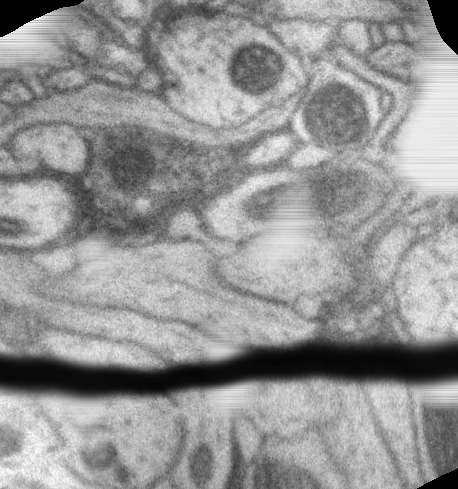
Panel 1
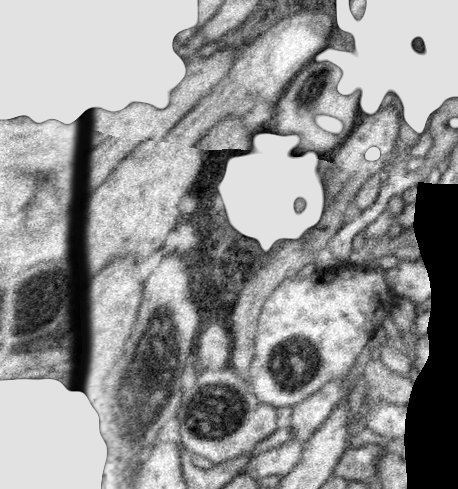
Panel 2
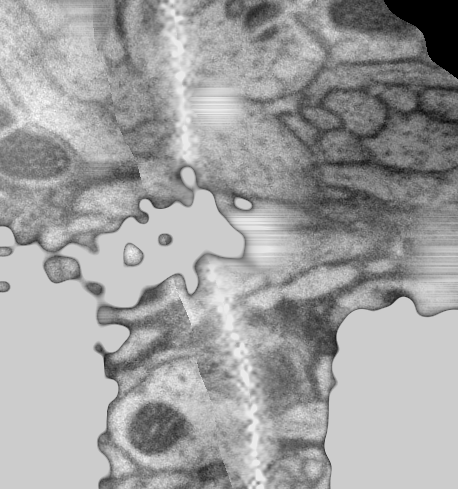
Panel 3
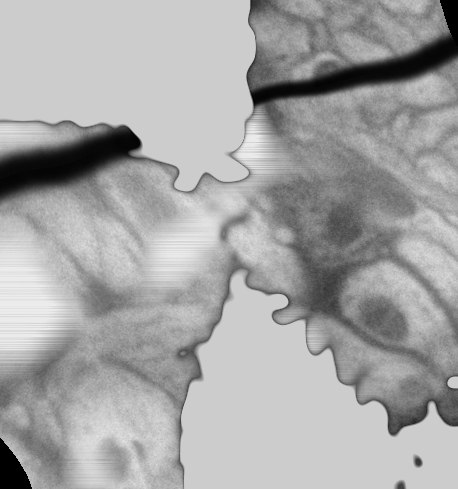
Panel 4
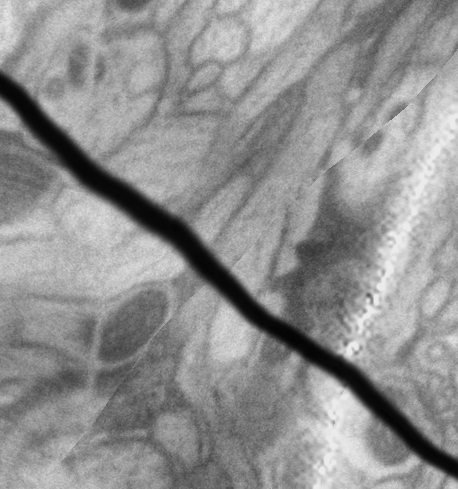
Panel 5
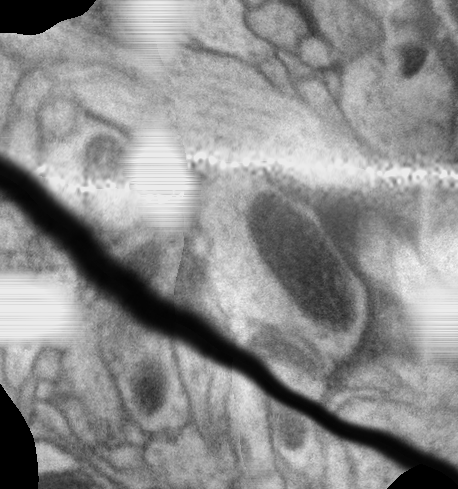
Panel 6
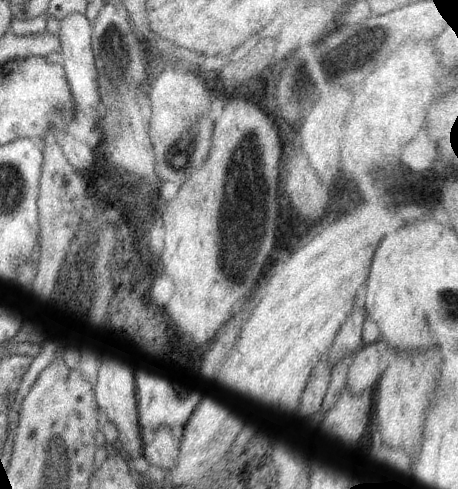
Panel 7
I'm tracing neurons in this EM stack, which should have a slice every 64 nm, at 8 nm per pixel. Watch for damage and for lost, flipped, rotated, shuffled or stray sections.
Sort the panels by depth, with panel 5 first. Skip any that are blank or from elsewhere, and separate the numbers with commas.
5, 3, 1, 2, 4, 7, 6

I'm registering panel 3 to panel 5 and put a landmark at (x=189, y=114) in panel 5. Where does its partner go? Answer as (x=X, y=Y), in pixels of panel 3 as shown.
(x=289, y=129)

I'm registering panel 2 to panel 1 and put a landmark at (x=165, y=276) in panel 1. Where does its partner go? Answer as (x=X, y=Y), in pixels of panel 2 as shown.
(x=144, y=193)

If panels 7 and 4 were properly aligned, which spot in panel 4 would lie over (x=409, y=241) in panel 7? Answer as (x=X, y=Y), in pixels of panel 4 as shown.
(x=91, y=379)

